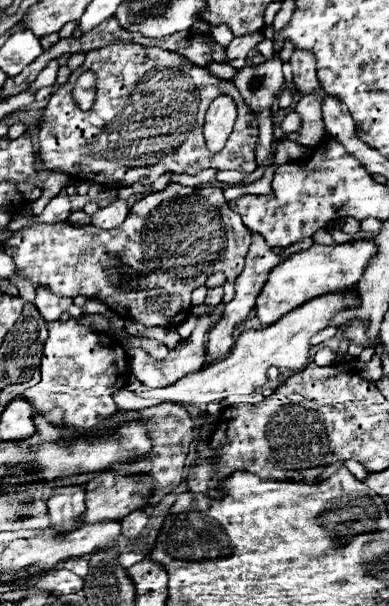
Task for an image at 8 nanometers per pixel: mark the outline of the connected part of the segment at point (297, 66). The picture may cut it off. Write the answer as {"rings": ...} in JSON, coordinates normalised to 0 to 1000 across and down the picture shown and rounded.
{"rings":[[[758,83],[748,92],[748,109],[753,109],[753,139],[774,155],[794,155],[825,145],[810,119],[810,92],[805,86],[779,86]]]}

